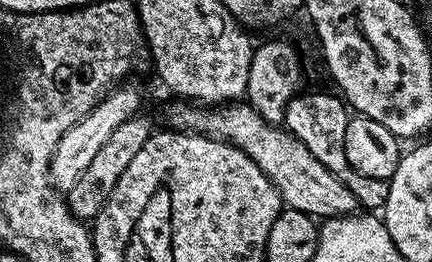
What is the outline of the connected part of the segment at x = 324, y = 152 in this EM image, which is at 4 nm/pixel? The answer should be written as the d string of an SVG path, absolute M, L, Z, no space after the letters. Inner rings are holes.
M298 93L285 106L285 117L283 119L284 129L293 133L303 144L307 144L307 152L327 168L347 188L351 188L351 196L355 196L358 207L369 212L377 212L382 209L387 200L389 184L386 179L363 176L347 160L347 148L345 137L347 136L347 124L351 114L346 103L336 93L333 94L305 94Z

